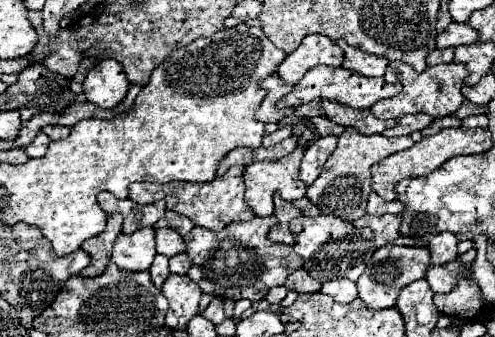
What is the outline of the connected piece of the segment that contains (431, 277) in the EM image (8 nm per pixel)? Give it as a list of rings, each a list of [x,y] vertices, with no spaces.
[[[455,259],[447,265],[431,265],[425,279],[435,293],[449,293],[459,283],[459,277],[463,277],[465,273],[467,269],[463,267],[461,259]]]

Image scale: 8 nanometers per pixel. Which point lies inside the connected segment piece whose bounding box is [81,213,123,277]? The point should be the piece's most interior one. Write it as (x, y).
(99, 247)

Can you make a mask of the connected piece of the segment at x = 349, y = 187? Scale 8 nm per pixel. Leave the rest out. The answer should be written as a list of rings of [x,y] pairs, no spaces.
[[[347,127],[339,135],[339,145],[335,153],[327,159],[323,173],[307,189],[307,199],[311,199],[321,213],[337,215],[345,221],[355,221],[365,215],[367,197],[371,193],[371,165],[389,157],[391,153],[413,147],[411,137],[383,137],[383,135],[361,135],[353,127]]]

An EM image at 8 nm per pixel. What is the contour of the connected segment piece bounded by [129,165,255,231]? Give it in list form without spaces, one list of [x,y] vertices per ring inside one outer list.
[[[233,165],[223,177],[215,177],[209,183],[185,183],[185,181],[171,181],[165,185],[157,183],[131,183],[129,187],[129,199],[139,205],[149,205],[153,201],[163,199],[167,203],[169,211],[177,211],[181,215],[187,215],[195,225],[219,231],[231,221],[247,221],[255,213],[253,209],[243,201],[243,165]]]

